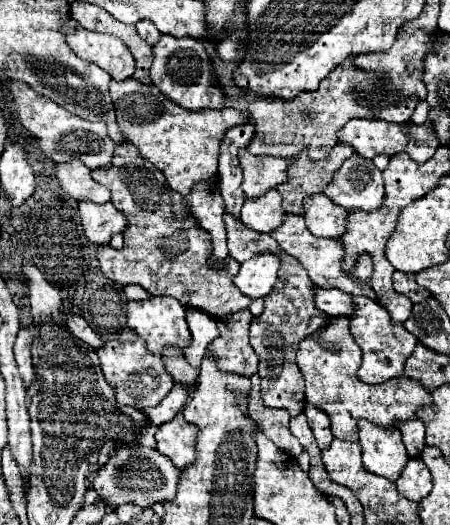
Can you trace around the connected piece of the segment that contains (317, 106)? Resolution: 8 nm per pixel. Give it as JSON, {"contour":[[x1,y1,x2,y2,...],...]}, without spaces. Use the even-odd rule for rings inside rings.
{"contour":[[345,63,333,73,329,73,321,83,317,91,311,93,301,93,293,101,281,101,281,99,257,99,249,103,247,113,255,125,255,137,249,143,249,153,253,155,279,155,279,157,291,157,299,151,307,149,307,157,311,161,323,159,329,155,333,145,337,145,337,131,351,119,355,117,375,117,383,119,389,123,407,123,411,119,411,113,415,111,417,101,409,99,401,105,389,105,389,107,379,107,379,109,365,109,359,105,355,99,353,91,363,91,363,93,375,93,375,77,369,73,355,69,353,65]]}

